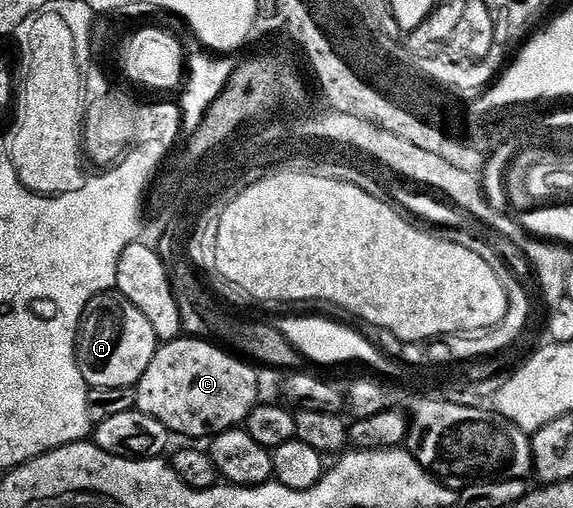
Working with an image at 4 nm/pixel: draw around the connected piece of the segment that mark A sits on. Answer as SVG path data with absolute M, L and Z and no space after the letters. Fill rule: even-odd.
M104 293L94 295L85 305L75 334L75 360L88 388L134 387L149 369L161 340L153 333L145 313L137 309L124 295Z

